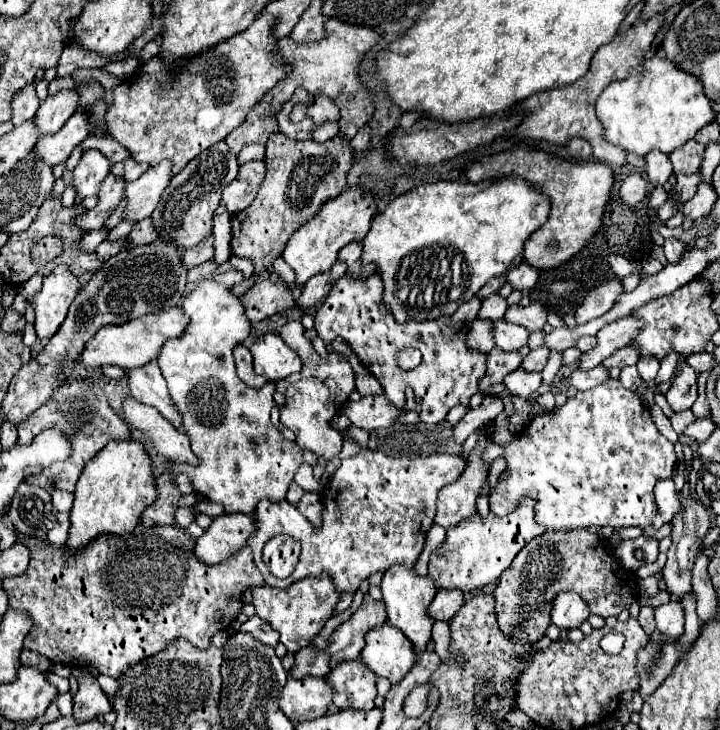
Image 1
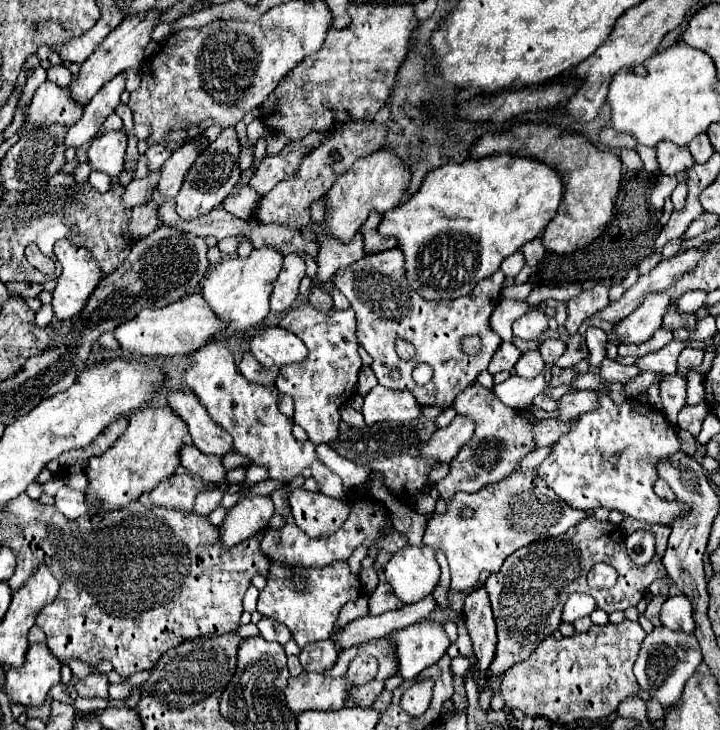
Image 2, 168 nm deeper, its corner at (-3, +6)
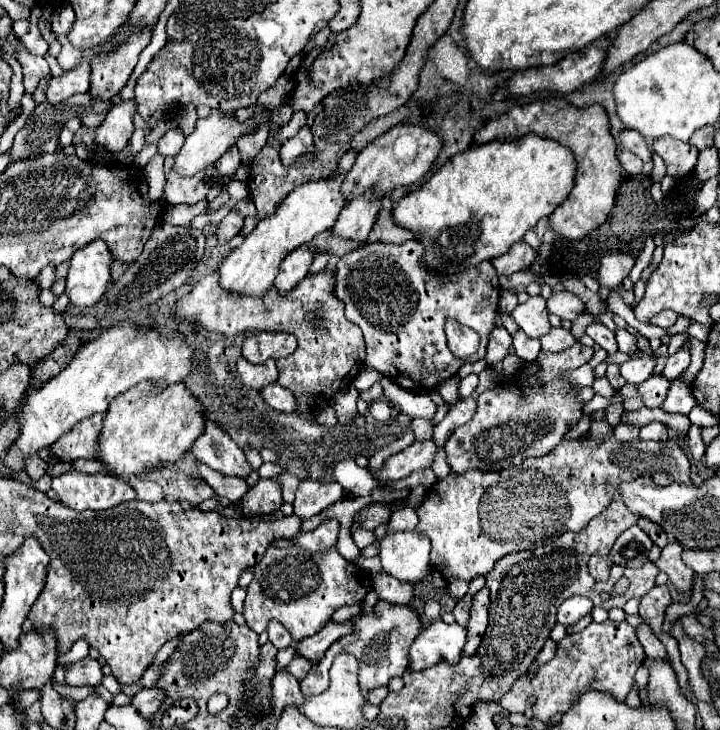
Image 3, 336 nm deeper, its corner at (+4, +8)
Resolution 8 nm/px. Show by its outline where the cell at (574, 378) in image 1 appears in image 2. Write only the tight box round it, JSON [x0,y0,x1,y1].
[601,358,641,384]

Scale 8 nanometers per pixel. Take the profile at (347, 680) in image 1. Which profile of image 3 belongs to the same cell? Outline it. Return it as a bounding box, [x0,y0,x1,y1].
[300,602,420,696]

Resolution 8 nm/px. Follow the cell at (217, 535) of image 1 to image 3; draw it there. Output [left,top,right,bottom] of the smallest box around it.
[236,478,282,516]

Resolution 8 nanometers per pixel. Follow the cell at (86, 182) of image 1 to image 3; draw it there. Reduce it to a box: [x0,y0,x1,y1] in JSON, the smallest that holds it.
[94,102,136,152]

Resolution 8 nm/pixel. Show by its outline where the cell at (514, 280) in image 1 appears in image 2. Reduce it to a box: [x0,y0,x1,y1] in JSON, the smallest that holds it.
[521,236,545,266]

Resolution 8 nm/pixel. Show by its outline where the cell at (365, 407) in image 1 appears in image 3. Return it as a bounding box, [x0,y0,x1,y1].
[380,378,436,420]

